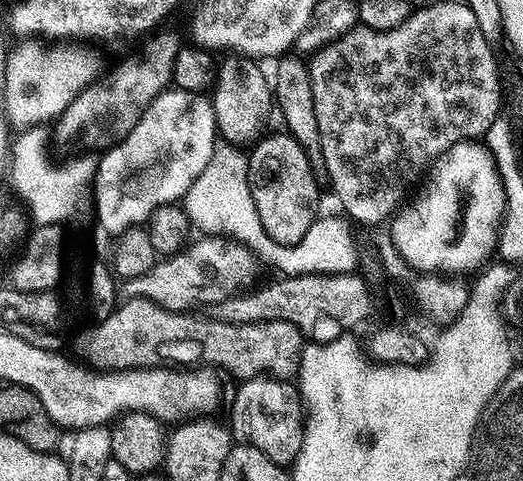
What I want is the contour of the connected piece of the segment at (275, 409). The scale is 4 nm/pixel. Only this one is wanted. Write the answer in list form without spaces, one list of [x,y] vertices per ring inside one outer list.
[[[263,376],[241,383],[230,406],[228,425],[235,443],[255,446],[268,460],[279,464],[293,463],[300,452],[304,429],[302,396],[293,381]]]

